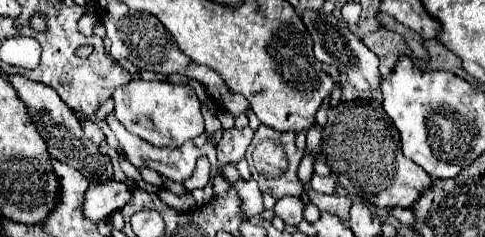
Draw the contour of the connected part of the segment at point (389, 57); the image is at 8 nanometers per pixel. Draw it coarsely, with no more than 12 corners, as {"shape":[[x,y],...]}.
{"shape":[[379,29],[363,41],[381,59],[381,75],[391,77],[401,53],[401,35]]}

